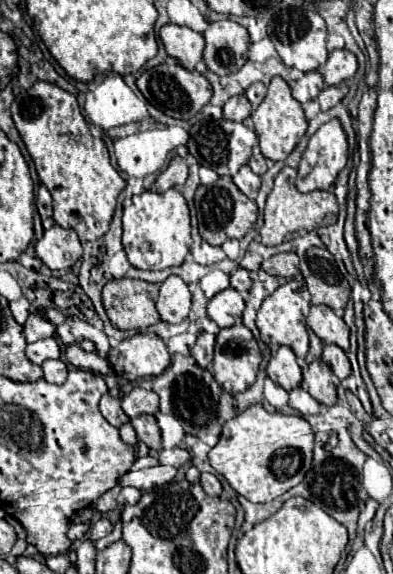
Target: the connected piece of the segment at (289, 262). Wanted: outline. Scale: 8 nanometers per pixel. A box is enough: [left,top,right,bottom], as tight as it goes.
[261,251,299,279]

